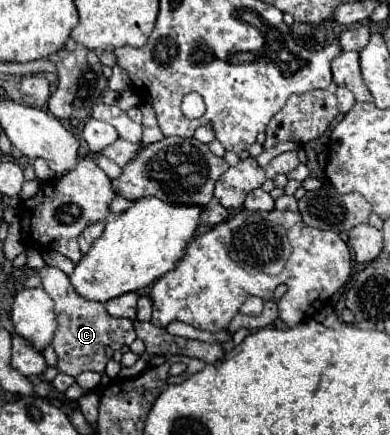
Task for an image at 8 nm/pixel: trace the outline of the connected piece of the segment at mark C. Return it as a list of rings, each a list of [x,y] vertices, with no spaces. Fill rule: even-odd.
[[[45,265],[41,269],[31,269],[31,267],[23,267],[25,277],[29,275],[39,275],[43,281],[43,289],[51,295],[51,299],[55,301],[55,315],[59,321],[59,327],[55,331],[53,337],[53,349],[59,357],[57,369],[61,373],[73,375],[77,377],[83,371],[97,371],[103,373],[105,365],[111,361],[113,351],[121,349],[123,345],[131,345],[135,341],[135,329],[133,329],[133,321],[125,319],[125,317],[111,317],[105,309],[103,303],[99,301],[89,301],[85,297],[77,297],[69,275],[65,275],[61,269]]]

